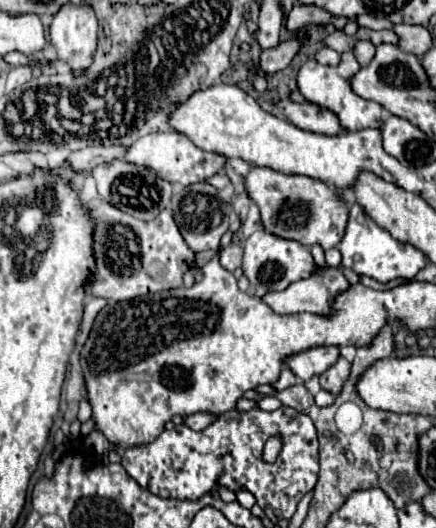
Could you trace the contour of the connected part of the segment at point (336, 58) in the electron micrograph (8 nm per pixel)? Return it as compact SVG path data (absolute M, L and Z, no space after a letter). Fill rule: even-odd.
M322 47L320 51L316 51L316 61L322 65L332 65L336 67L340 63L340 53L330 49L330 47Z

